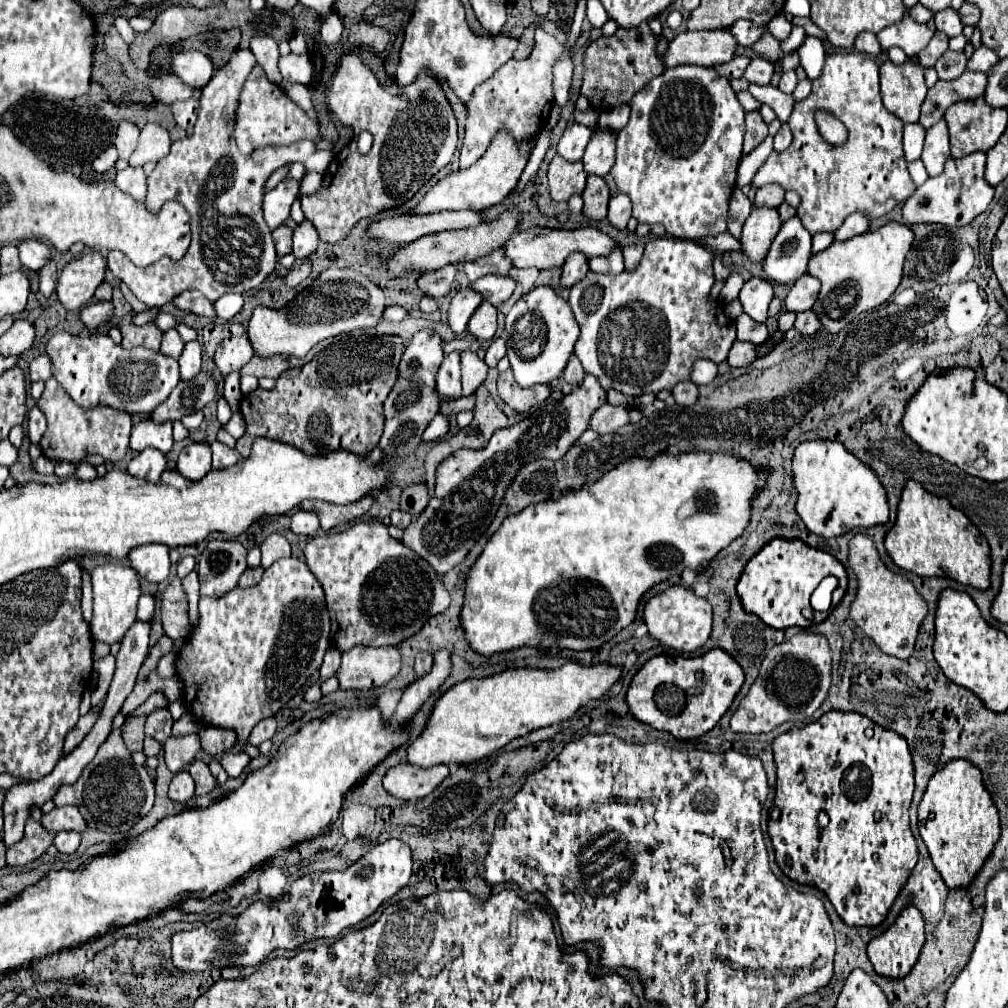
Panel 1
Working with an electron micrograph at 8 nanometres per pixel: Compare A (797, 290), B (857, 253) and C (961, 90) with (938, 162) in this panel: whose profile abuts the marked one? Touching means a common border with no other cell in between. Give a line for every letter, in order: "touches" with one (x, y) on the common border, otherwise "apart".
A: apart
B: apart
C: touches (936, 123)

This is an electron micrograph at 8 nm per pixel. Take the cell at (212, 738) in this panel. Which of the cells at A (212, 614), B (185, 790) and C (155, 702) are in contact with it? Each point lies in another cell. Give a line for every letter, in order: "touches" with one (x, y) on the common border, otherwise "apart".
A: touches (221, 728)
B: apart
C: apart

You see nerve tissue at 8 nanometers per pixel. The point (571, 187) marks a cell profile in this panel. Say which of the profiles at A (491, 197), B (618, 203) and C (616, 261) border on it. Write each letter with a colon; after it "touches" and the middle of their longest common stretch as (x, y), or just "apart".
A: apart
B: apart
C: apart

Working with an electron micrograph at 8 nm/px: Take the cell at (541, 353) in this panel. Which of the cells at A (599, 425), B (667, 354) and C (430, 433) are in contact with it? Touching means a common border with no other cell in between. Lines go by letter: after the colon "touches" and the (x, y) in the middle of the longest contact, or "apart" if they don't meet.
A: apart
B: touches (577, 323)
C: apart

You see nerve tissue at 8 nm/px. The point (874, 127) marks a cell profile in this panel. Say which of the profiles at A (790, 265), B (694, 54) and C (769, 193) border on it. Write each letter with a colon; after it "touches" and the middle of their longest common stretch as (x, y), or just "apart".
A: touches (803, 226)
B: apart
C: touches (774, 184)

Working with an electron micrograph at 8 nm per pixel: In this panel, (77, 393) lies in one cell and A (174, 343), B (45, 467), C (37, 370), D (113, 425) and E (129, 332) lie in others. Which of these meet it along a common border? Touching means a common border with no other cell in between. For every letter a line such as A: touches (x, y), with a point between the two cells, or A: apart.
A: touches (168, 355)
B: apart
C: touches (52, 362)
D: touches (90, 407)
E: touches (139, 347)

